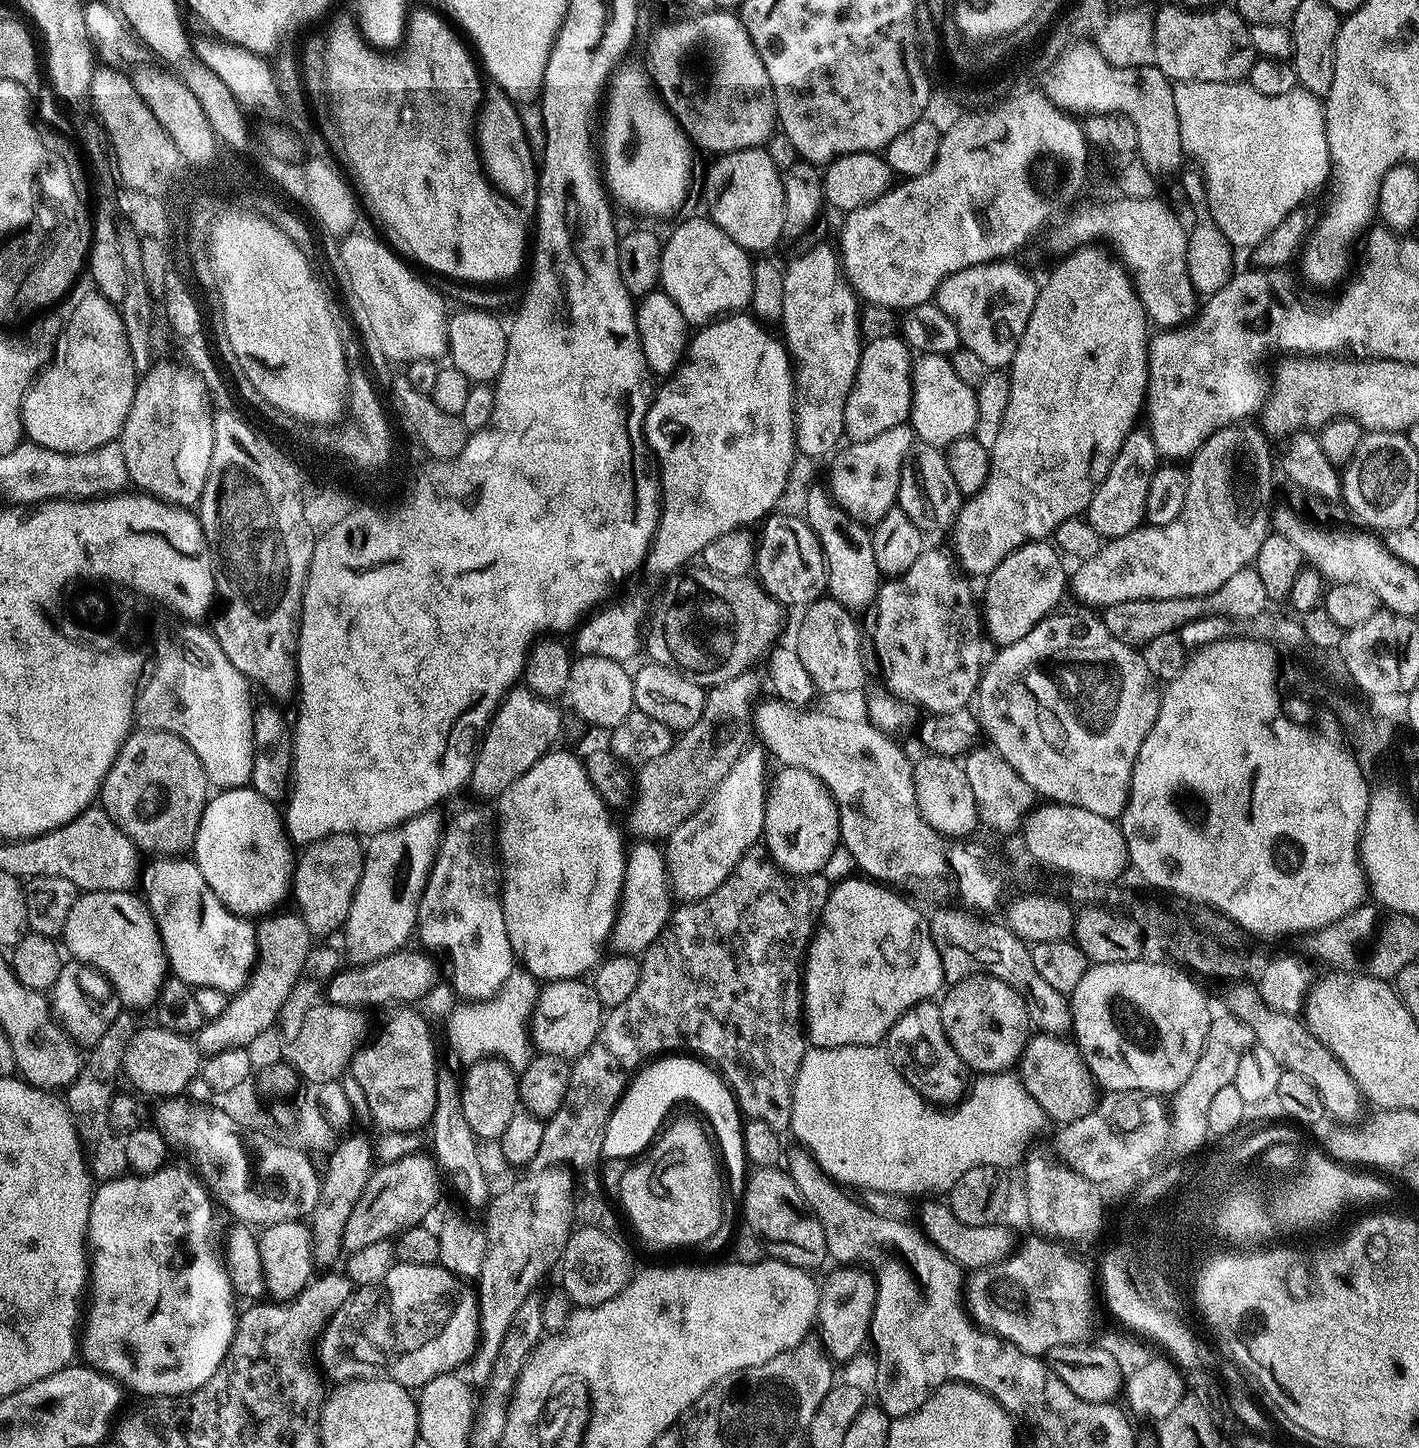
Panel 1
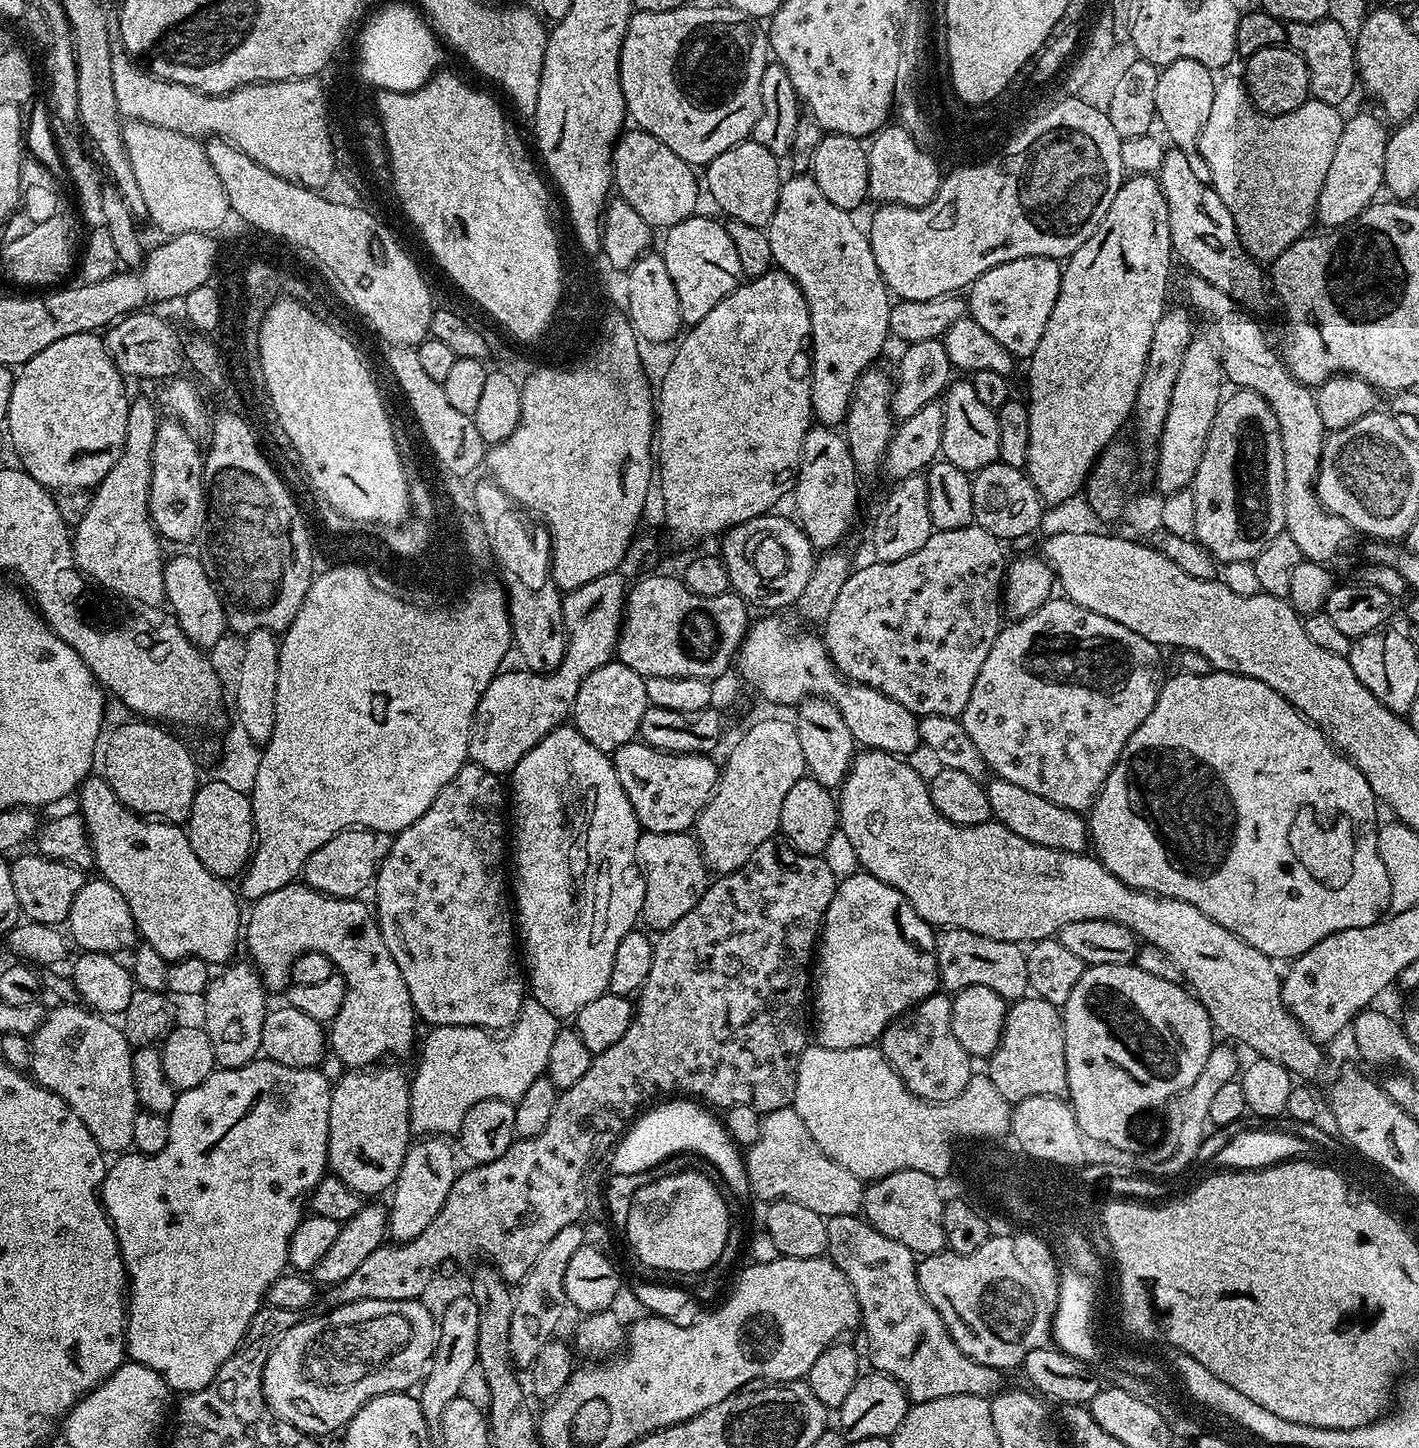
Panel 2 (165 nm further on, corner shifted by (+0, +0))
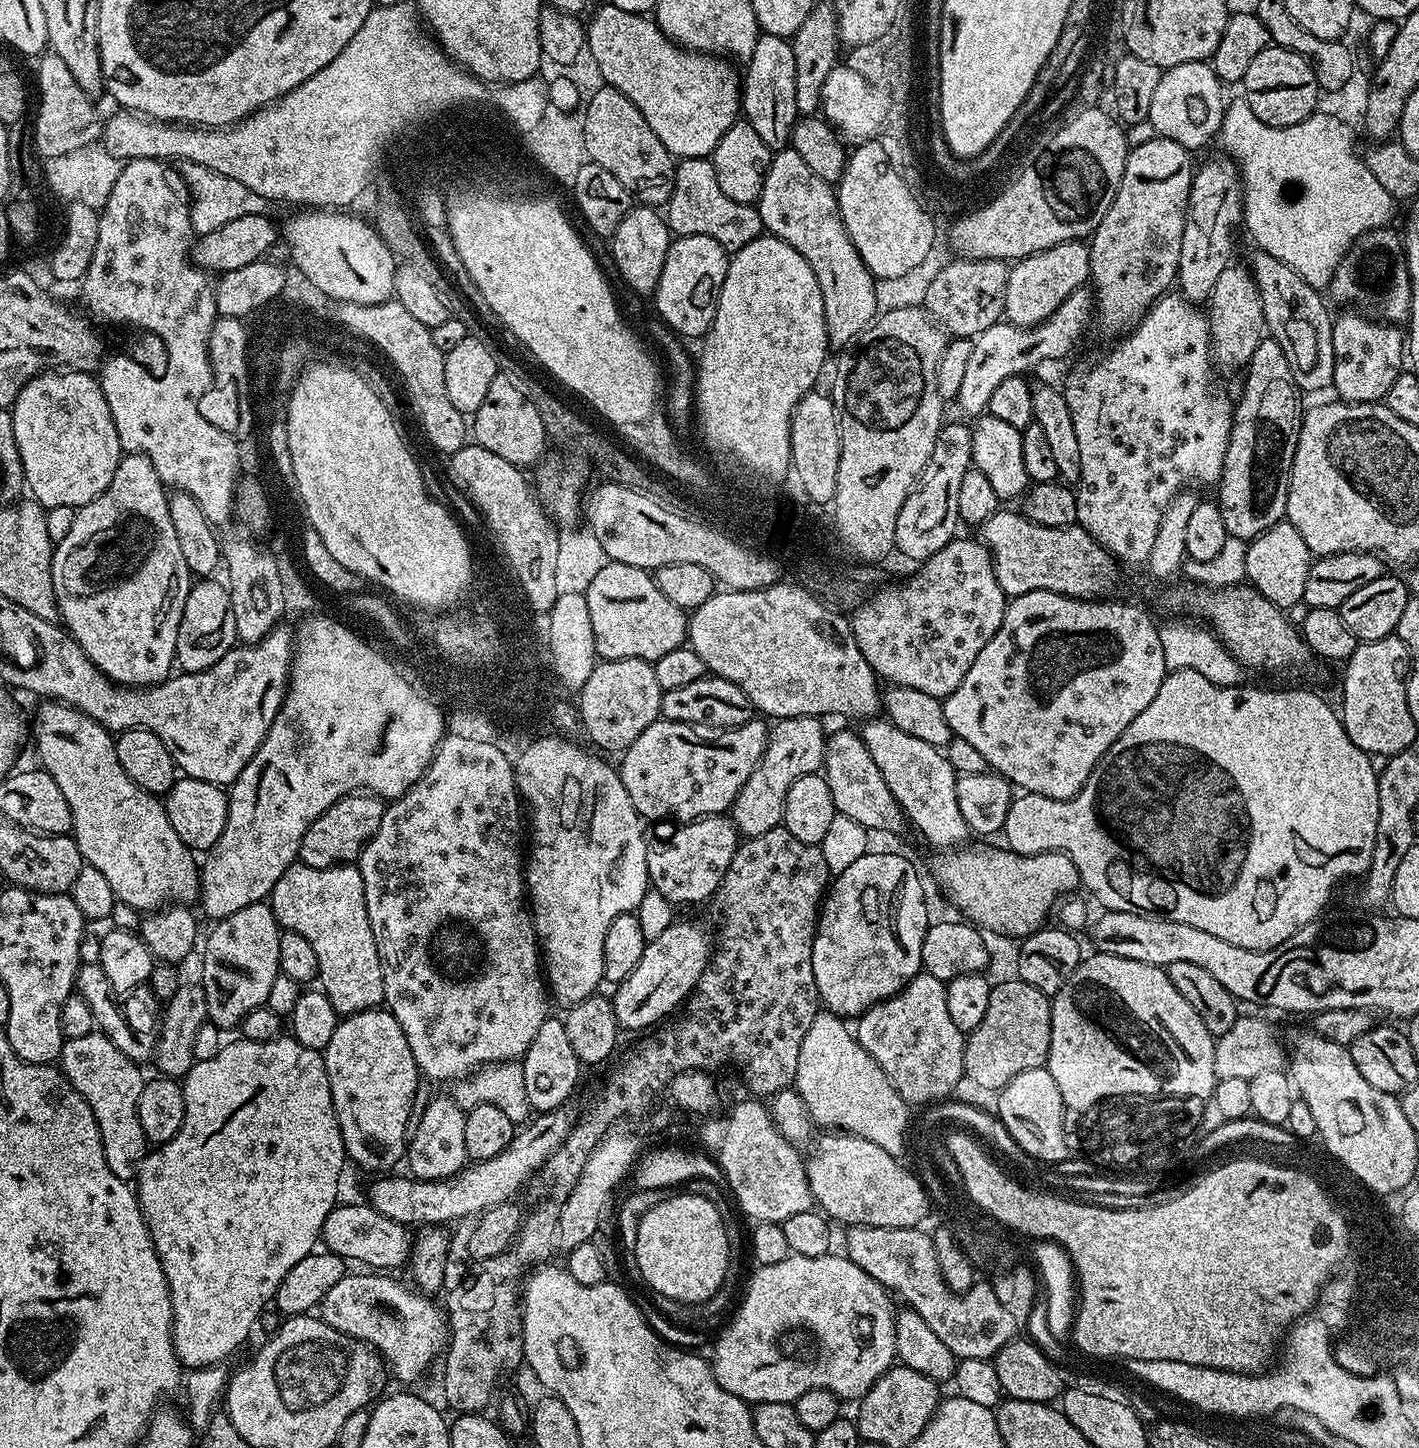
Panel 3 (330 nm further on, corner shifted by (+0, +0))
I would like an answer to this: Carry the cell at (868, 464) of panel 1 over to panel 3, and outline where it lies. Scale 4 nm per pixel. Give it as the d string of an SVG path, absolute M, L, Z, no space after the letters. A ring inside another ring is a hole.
M1087 287L1075 288L1058 306L1050 318L1046 318L1040 324L1029 328L1019 328L1016 324L1001 322L982 330L972 340L970 359L962 377L962 386L958 386L958 392L954 401L957 417L979 418L985 415L990 394L994 394L995 388L1002 386L1002 382L1011 376L1024 376L1031 368L1044 364L1047 360L1060 360L1080 340L1080 331L1084 323L1090 320L1090 313L1094 308L1094 296Z

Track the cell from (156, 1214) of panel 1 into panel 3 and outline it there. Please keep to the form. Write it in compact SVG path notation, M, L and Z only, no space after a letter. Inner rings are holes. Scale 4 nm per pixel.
M281 1034L266 1042L236 1038L233 1044L225 1043L221 1046L214 1058L196 1060L192 1069L182 1078L182 1083L186 1098L186 1118L182 1122L182 1130L178 1130L178 1134L174 1134L168 1144L153 1147L144 1157L134 1177L134 1191L170 1290L172 1345L181 1365L191 1370L227 1361L231 1352L238 1351L244 1339L251 1334L252 1327L261 1319L265 1311L263 1308L273 1303L282 1278L286 1278L288 1271L298 1266L298 1262L302 1262L302 1258L306 1258L317 1247L326 1218L338 1204L336 1195L340 1192L340 1175L346 1165L346 1153L330 1094L330 1078L326 1074L324 1057L302 1046L291 1035Z

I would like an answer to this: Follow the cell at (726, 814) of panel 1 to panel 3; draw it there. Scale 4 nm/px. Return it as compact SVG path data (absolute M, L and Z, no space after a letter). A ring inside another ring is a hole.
M785 716L769 727L766 750L730 809L730 819L741 837L766 834L766 830L781 827L790 786L794 786L798 778L811 776L823 769L826 731L820 724L823 723L814 716Z

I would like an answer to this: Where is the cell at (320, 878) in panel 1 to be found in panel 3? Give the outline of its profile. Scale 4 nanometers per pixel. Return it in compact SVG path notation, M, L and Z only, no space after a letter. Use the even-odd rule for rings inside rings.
M371 794L343 796L330 810L326 810L306 830L300 843L299 863L315 868L329 868L335 864L351 864L359 861L360 851L382 823L386 804L380 797Z

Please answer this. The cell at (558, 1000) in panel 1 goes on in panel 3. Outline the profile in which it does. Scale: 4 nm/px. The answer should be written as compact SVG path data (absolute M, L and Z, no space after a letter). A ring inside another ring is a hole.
M677 919L669 928L651 937L642 950L638 966L634 966L634 974L615 985L613 992L616 993L611 993L610 996L616 1023L621 1029L628 1031L629 1028L632 1032L639 1028L652 1030L661 1022L667 1021L671 1017L668 1015L679 1004L681 1007L696 988L712 958L713 947L714 940L710 932L708 936L702 925L691 924L688 920Z

